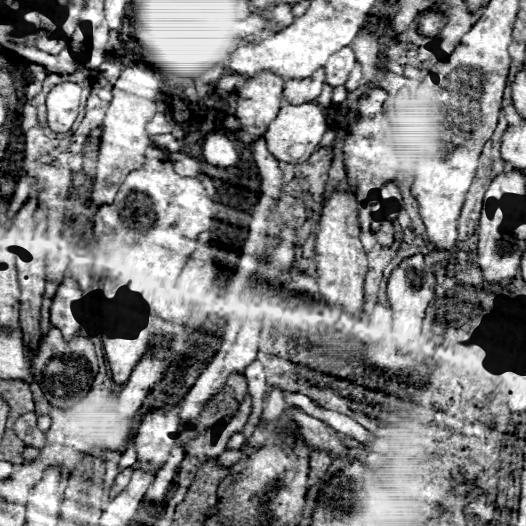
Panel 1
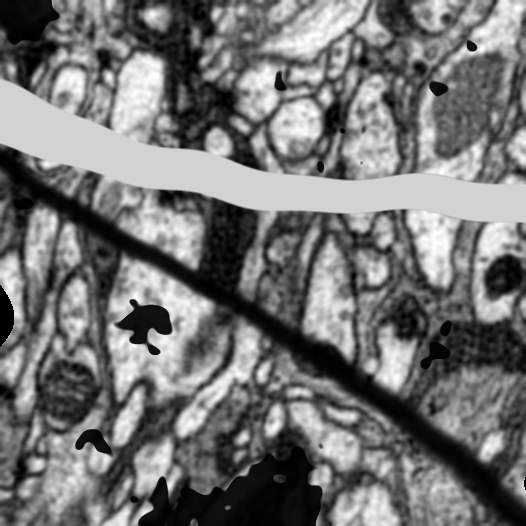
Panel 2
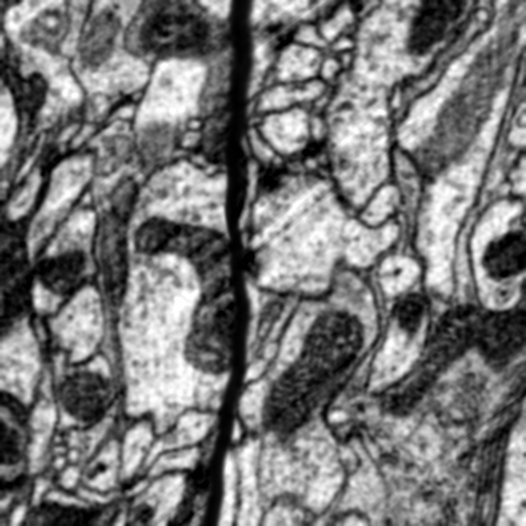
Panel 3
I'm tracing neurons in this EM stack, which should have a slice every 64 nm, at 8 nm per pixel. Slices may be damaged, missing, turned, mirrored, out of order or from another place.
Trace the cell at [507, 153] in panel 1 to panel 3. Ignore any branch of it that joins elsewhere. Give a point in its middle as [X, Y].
[525, 181]

